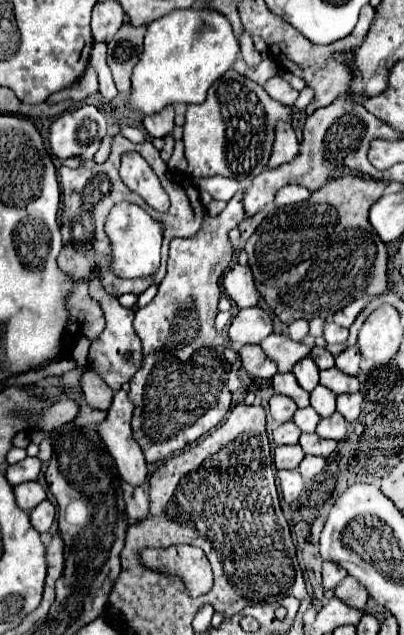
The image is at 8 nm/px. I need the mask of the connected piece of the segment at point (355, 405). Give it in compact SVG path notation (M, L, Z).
M359 392L357 394L339 394L337 396L337 412L341 416L345 416L347 422L353 422L361 414L361 402L363 402L363 398Z

